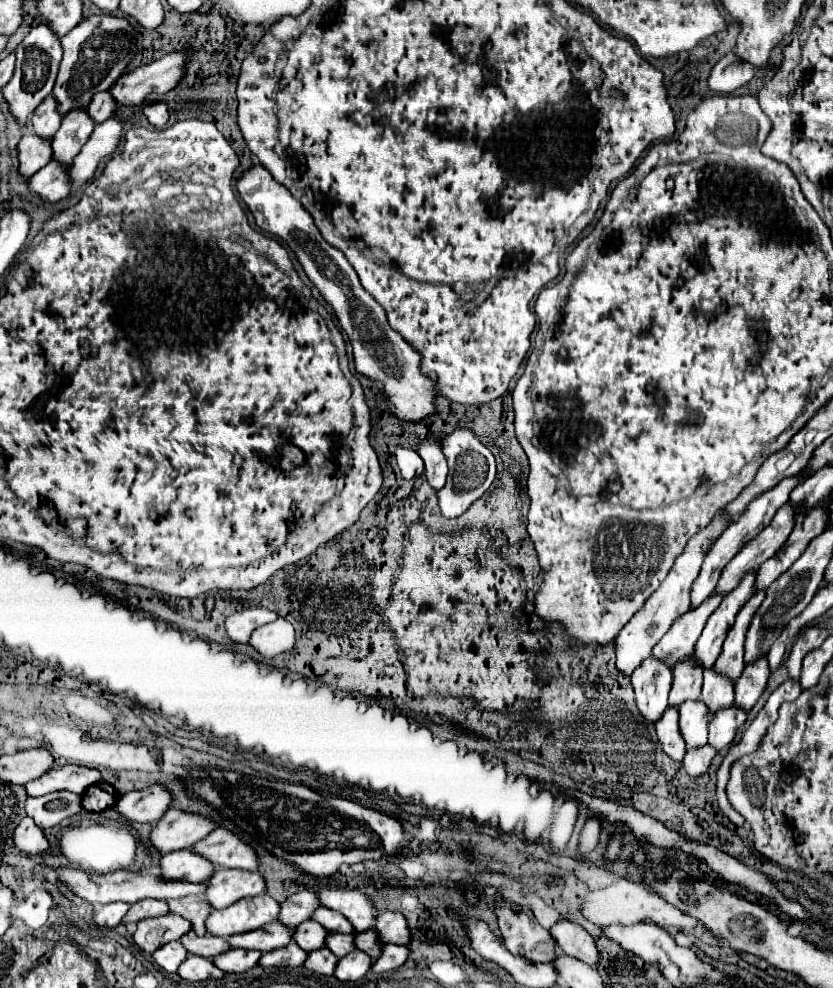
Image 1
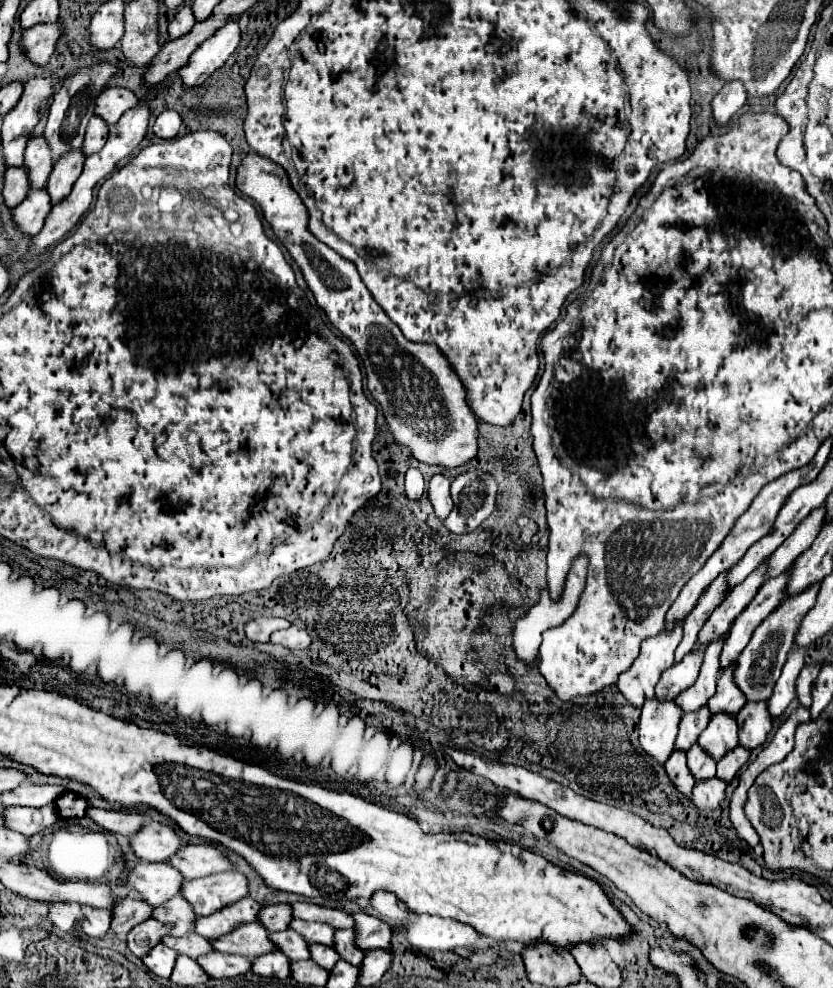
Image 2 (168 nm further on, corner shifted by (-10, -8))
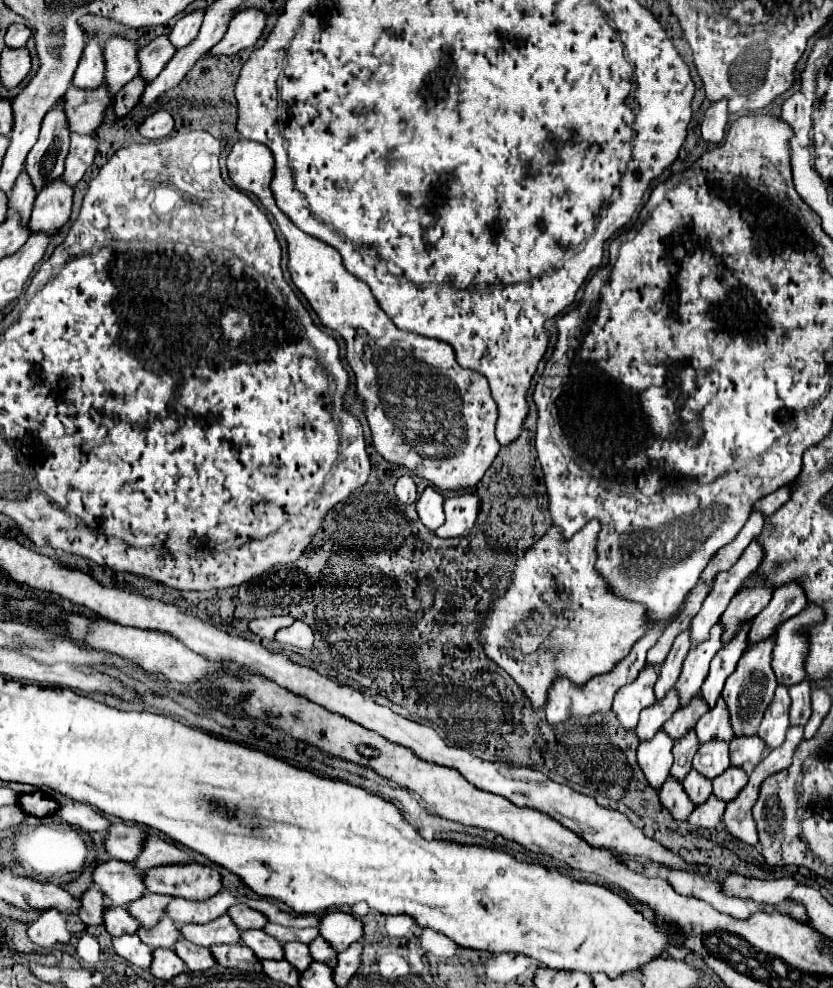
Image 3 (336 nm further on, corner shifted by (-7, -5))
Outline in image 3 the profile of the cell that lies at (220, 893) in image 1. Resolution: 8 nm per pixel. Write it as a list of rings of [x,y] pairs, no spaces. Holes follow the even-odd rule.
[[[202,864],[160,866],[146,872],[146,888],[150,892],[204,902],[224,890],[222,874]]]

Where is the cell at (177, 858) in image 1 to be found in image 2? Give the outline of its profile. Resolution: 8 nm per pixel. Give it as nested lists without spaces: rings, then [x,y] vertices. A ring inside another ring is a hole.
[[[137,863],[129,867],[123,881],[135,889],[147,905],[159,907],[167,899],[179,895],[183,877],[169,863]]]

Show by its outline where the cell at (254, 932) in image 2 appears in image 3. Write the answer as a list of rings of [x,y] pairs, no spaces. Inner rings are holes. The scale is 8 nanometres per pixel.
[[[228,914],[208,924],[184,924],[180,932],[184,932],[186,940],[198,946],[204,946],[204,948],[210,948],[216,944],[238,944],[240,942],[240,930],[236,928],[236,924],[232,922]]]

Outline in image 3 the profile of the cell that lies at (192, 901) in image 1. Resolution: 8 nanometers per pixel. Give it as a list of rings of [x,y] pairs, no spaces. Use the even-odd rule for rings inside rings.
[[[148,892],[140,900],[136,900],[136,904],[128,904],[128,912],[136,920],[140,920],[144,928],[154,928],[166,916],[166,908],[170,900],[172,896],[160,896],[160,894]]]

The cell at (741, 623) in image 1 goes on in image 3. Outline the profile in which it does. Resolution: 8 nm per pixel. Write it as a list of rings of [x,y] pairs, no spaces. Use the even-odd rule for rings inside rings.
[[[722,696],[718,698],[716,706],[710,708],[696,722],[696,734],[698,734],[700,742],[708,742],[712,738],[726,740],[726,742],[732,740],[734,730],[732,730],[732,722],[730,722],[730,712],[728,712],[728,706],[726,706],[726,702],[724,702]]]

